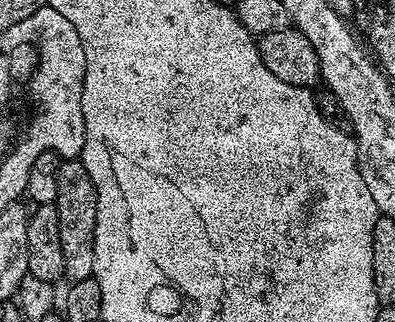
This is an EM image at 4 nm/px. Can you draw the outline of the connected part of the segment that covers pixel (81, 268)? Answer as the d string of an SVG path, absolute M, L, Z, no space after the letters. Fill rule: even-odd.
M65 159L57 169L57 198L59 243L63 243L63 263L66 282L82 281L93 276L95 267L95 223L97 222L97 192L80 159Z

